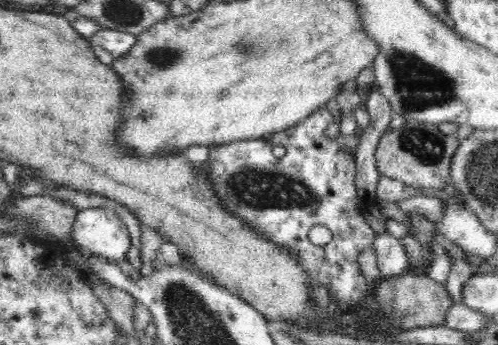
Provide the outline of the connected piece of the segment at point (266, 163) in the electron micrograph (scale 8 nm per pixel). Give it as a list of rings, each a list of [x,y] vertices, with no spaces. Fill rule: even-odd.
[[[321,106],[307,119],[272,135],[207,145],[208,159],[200,165],[200,171],[203,176],[209,178],[211,186],[215,189],[215,196],[221,200],[227,212],[231,212],[235,218],[247,224],[254,233],[264,235],[265,240],[271,240],[277,246],[287,247],[291,256],[297,256],[297,260],[304,265],[311,287],[327,287],[331,297],[337,301],[338,309],[342,309],[347,305],[360,304],[366,293],[368,281],[361,273],[357,262],[359,255],[367,247],[374,245],[377,236],[363,215],[369,209],[368,203],[365,199],[359,199],[359,191],[355,186],[355,154],[347,152],[345,146],[337,144],[333,138],[323,134],[333,122],[333,114]],[[277,145],[285,147],[285,155],[281,159],[273,155],[273,147]],[[361,203],[366,205],[365,210],[361,210]],[[314,226],[329,228],[333,239],[328,245],[320,247],[309,241],[307,233]]]

